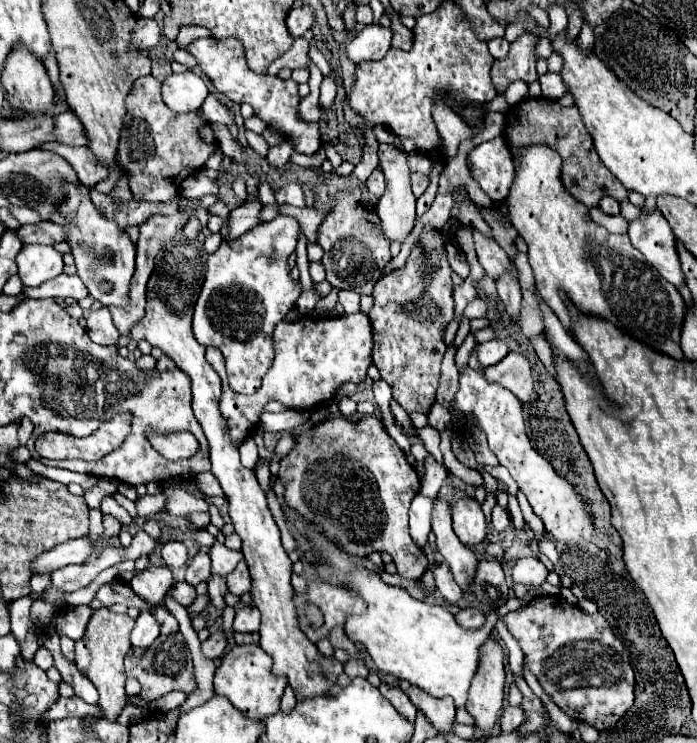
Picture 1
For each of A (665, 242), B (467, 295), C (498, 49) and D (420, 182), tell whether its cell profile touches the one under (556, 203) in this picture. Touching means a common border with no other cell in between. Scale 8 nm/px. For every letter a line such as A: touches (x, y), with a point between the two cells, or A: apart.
A: touches (648, 262)
B: apart
C: apart
D: apart

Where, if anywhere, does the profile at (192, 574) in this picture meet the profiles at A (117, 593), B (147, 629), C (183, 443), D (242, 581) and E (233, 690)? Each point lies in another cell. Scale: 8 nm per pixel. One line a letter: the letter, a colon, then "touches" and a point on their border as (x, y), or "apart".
A: apart
B: apart
C: apart
D: apart
E: apart

